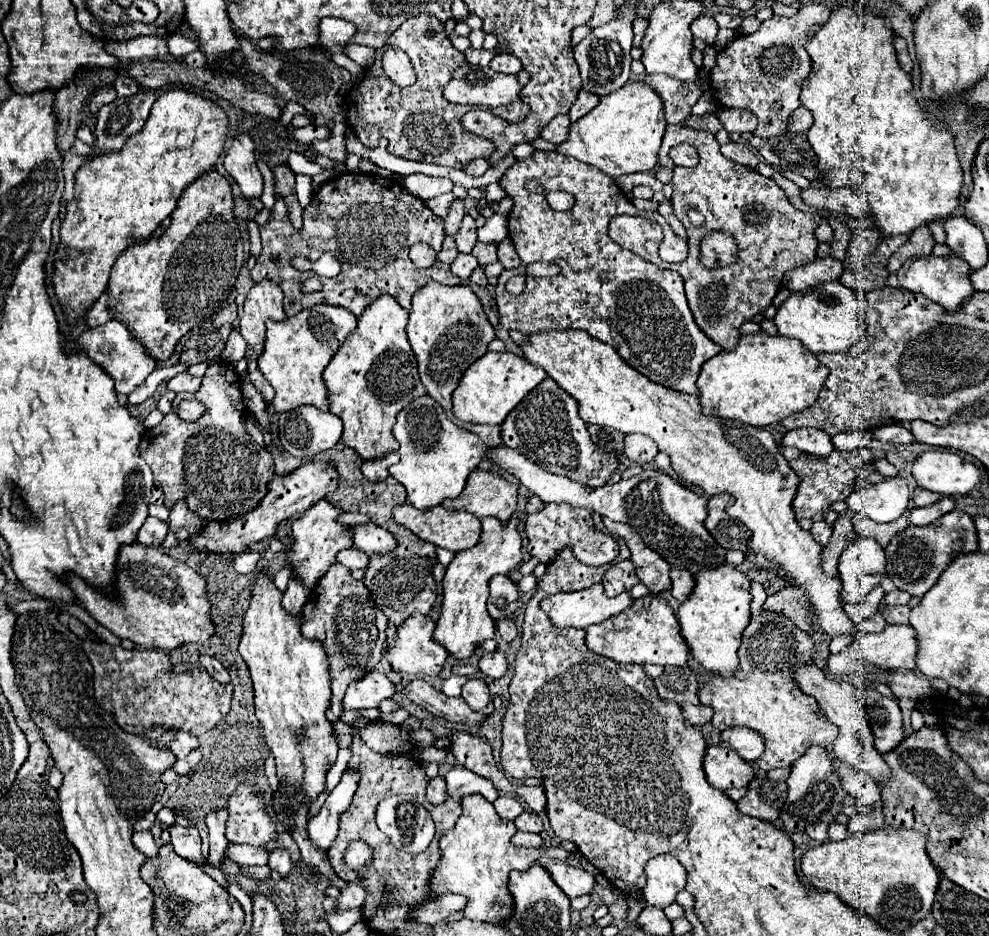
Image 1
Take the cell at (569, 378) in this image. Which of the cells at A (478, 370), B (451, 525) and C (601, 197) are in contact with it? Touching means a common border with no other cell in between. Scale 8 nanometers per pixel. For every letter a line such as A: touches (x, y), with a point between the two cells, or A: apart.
A: touches (536, 364)
B: apart
C: touches (619, 356)

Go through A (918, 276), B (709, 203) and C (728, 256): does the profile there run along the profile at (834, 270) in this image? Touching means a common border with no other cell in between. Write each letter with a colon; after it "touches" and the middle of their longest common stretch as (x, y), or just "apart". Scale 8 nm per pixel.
A: apart
B: touches (795, 268)
C: apart

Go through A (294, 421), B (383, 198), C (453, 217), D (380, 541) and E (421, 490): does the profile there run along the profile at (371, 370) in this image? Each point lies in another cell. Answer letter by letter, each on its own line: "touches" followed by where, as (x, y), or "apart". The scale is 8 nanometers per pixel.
A: touches (340, 421)
B: touches (382, 294)
C: apart
D: apart
E: touches (396, 419)

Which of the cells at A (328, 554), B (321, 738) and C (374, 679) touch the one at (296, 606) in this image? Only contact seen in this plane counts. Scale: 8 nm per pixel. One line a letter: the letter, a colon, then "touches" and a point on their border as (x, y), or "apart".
A: touches (302, 581)
B: touches (286, 608)
C: apart

